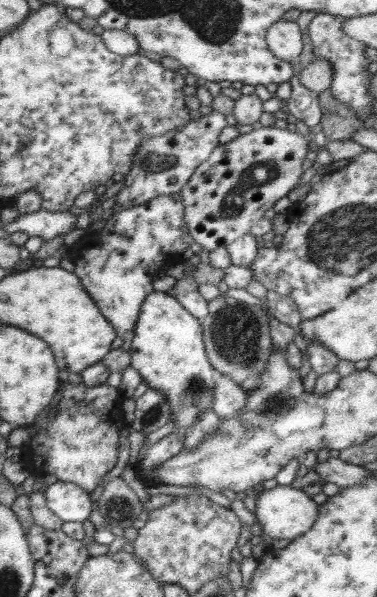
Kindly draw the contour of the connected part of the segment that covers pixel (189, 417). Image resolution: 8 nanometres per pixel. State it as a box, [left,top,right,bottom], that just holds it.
[128,290,221,484]

